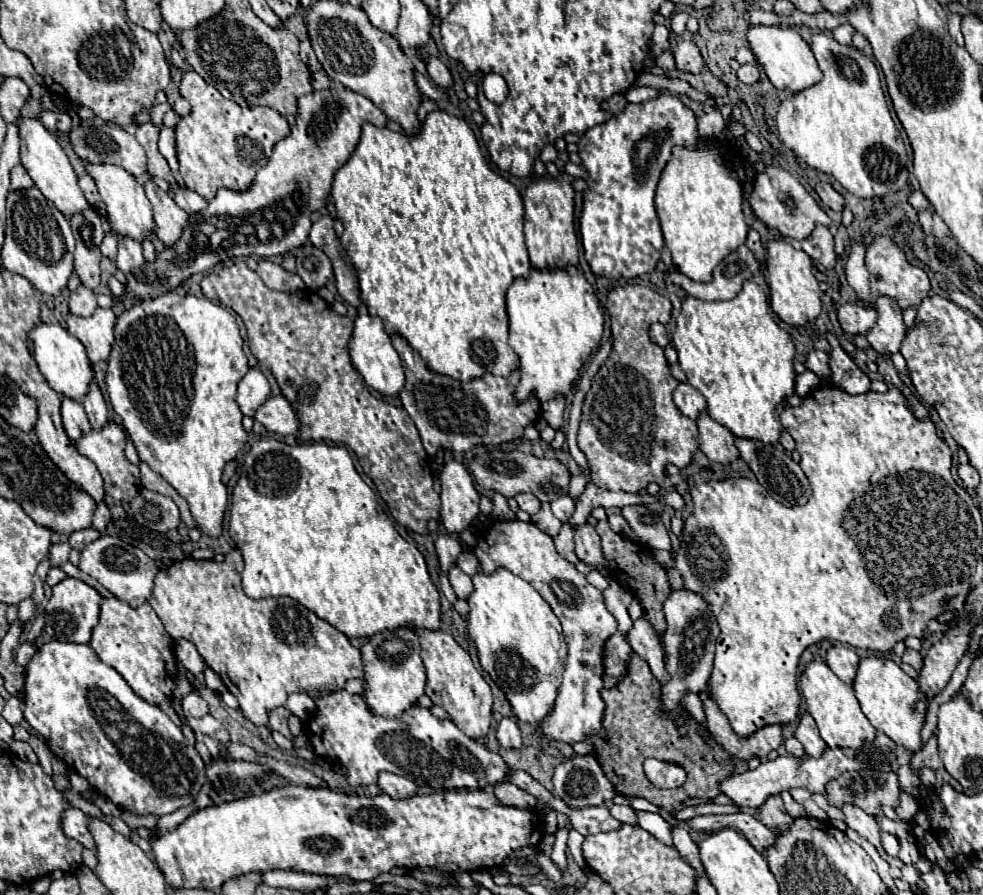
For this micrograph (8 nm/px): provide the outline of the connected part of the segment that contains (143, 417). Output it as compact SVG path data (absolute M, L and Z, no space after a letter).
M165 292L125 310L117 318L115 336L117 340L107 368L107 392L113 410L121 416L123 428L135 442L139 458L187 500L197 528L211 538L219 538L227 510L227 486L221 482L221 474L225 464L233 460L247 442L247 432L241 426L243 414L235 402L235 390L237 380L245 376L249 364L235 316L209 298Z

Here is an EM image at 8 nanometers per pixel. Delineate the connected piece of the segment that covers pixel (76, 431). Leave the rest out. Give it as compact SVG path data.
M63 398L61 416L63 416L63 428L65 428L67 436L71 438L71 442L77 442L81 436L91 432L91 424L89 424L87 414L79 402Z

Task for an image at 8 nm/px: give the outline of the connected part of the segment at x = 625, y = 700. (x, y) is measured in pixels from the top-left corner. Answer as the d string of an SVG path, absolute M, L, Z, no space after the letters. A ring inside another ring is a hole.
M633 654L627 676L611 690L601 692L605 700L605 720L601 732L591 736L591 742L597 750L597 762L601 764L605 776L615 786L617 794L623 796L639 796L649 802L661 806L661 816L677 826L679 822L673 818L673 810L681 810L681 802L687 798L713 798L717 792L717 780L725 780L725 776L733 774L731 756L713 740L711 734L703 734L699 724L687 714L687 724L679 730L673 724L673 714L665 716L661 712L661 686L649 670L649 664ZM647 758L657 758L665 762L681 764L687 772L687 782L675 790L657 790L647 780L643 772L643 762Z

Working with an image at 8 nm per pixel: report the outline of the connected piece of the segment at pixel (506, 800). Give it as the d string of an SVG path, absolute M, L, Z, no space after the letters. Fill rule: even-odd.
M511 782L497 784L493 788L493 794L497 798L497 804L503 804L503 806L515 806L515 808L527 808L527 810L537 808L537 800L531 794L527 794L525 790L511 784Z

